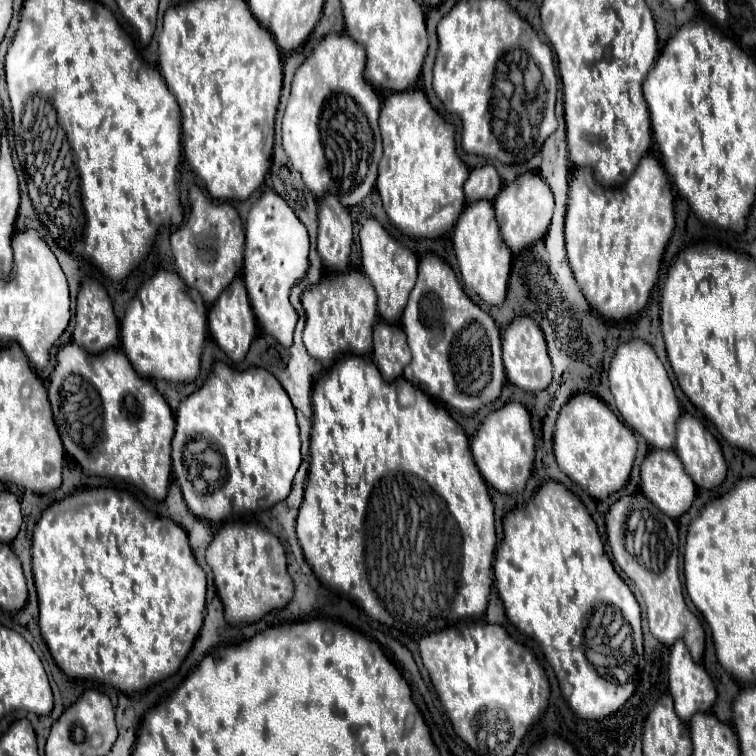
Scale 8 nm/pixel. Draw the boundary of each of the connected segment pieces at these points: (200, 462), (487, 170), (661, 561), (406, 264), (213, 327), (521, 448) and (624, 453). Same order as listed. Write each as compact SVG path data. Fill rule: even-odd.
M216 362L208 380L180 402L176 412L176 434L172 440L172 468L182 488L184 500L192 514L210 522L222 522L230 510L266 510L282 502L294 474L302 462L298 422L292 402L280 382L264 368L254 368L254 374L236 372L230 366Z
M486 164L480 168L474 168L464 184L464 196L468 202L476 200L494 200L496 194L500 192L502 182L494 170L494 166Z
M642 494L624 496L614 502L606 514L608 544L620 570L636 584L646 602L646 620L652 636L666 646L684 638L694 662L702 662L704 654L704 628L700 620L688 610L684 602L682 584L678 578L678 528L676 522L664 514ZM646 546L646 564L638 562Z
M368 218L360 228L360 248L362 248L362 272L370 278L378 294L378 314L388 324L400 322L400 312L408 302L412 284L416 284L418 260L416 256L398 240L394 240L376 218Z
M236 276L236 280L232 280L232 284L214 302L214 306L210 308L210 314L208 314L208 324L210 324L210 334L212 334L214 342L222 348L222 352L232 362L242 362L258 328L256 328L256 318L252 316L252 308L250 308L248 296L246 296L246 288L244 288L244 282L240 276Z
M508 402L500 410L488 414L472 438L470 450L487 485L502 494L522 492L534 466L534 432L528 410L520 402Z
M576 394L560 410L554 432L554 454L560 470L572 482L588 496L602 500L628 482L636 458L636 438L600 398Z

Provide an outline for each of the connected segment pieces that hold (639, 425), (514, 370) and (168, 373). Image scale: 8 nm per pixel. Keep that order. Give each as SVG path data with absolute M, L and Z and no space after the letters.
M630 340L620 344L616 356L610 362L608 378L610 390L616 400L616 408L624 422L636 432L640 432L652 448L658 450L674 448L674 432L676 420L680 416L680 404L676 400L672 382L652 346L642 340Z
M520 316L512 324L506 326L506 330L502 332L502 358L504 358L506 378L514 386L518 386L526 392L534 392L534 394L548 388L548 384L552 380L552 364L550 364L550 356L546 350L544 334L532 318Z
M158 270L138 289L122 318L122 348L138 376L146 380L166 380L174 384L190 384L200 374L200 356L206 340L206 306L196 290L188 290L176 272Z

